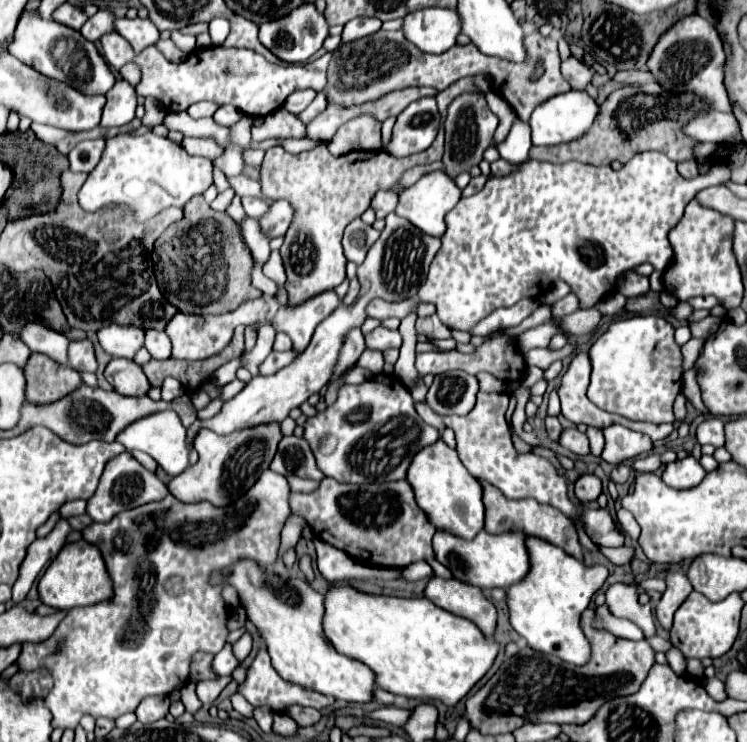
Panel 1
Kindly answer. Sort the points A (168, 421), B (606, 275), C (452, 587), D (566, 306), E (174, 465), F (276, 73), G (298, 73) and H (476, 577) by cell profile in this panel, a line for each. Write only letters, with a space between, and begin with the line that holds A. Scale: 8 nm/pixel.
A E
B
C
D
F G
H

